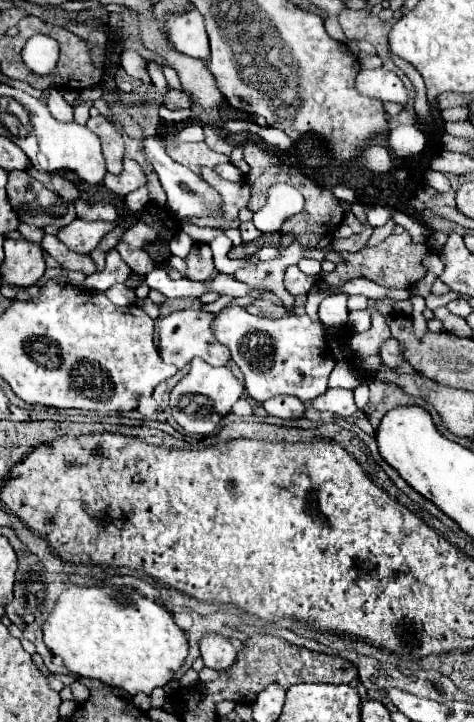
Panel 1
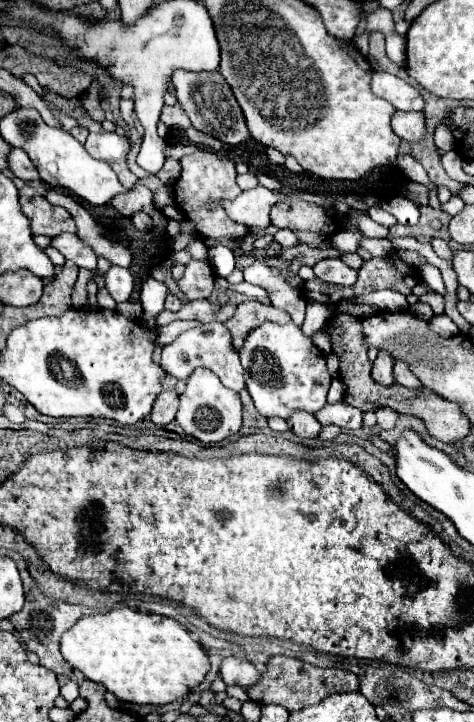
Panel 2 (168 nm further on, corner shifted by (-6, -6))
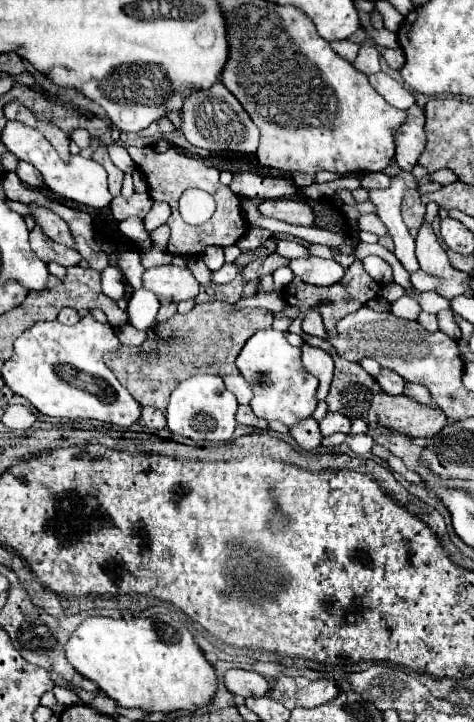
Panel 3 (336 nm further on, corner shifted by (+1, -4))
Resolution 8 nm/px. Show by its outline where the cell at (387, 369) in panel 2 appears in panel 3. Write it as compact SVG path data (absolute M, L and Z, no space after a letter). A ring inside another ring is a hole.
M383 370L377 378L375 378L377 382L379 382L379 386L387 392L387 394L391 394L391 396L397 396L397 394L403 394L403 388L405 388L405 380L401 378L401 376L397 376L397 374L393 374L391 370Z

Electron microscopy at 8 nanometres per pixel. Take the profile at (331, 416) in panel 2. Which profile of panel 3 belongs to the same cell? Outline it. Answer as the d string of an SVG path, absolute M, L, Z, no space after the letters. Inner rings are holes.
M327 412L327 416L319 422L319 428L321 428L321 434L323 436L331 436L335 432L345 432L349 434L351 430L351 420L345 418L343 414L339 412Z

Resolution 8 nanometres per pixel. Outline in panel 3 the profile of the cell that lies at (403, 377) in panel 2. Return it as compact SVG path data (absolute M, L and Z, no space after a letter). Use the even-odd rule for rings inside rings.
M407 384L405 396L409 396L411 400L415 400L419 404L425 404L425 406L431 406L433 404L429 390L425 386L419 386L419 384Z

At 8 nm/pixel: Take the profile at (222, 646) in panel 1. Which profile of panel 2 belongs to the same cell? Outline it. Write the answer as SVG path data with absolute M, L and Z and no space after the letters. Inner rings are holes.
M228 656L220 666L220 676L226 684L238 684L242 688L248 688L258 682L260 672L252 662L238 656Z

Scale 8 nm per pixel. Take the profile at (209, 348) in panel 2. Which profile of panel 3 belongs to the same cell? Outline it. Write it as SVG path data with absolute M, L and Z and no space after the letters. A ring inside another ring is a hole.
M241 374L237 376L225 376L225 386L235 394L239 404L249 404L253 398L253 390L249 386L249 382L245 382L245 378Z

